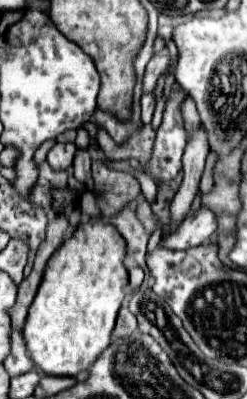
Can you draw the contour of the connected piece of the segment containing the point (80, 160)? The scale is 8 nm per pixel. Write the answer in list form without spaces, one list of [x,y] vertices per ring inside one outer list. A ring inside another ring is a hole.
[[[90,147],[88,149],[78,149],[76,151],[76,157],[74,157],[74,177],[78,181],[84,181],[84,183],[90,183],[92,181],[92,175],[90,175],[90,163],[92,163],[92,157],[90,157]]]

